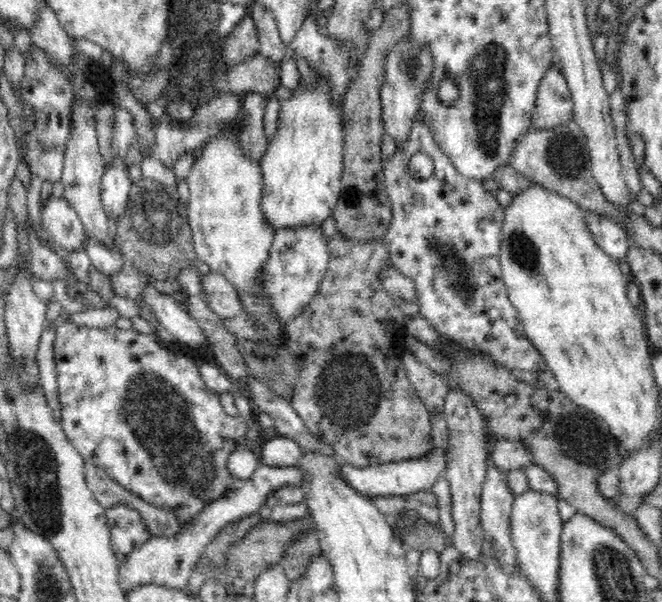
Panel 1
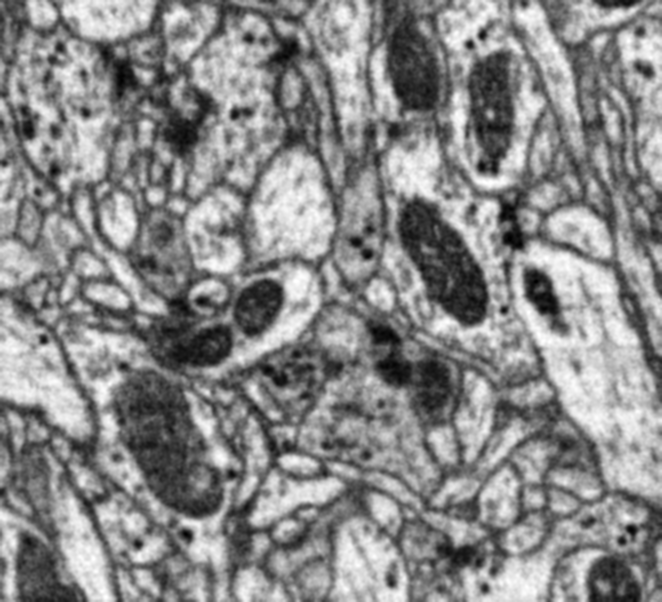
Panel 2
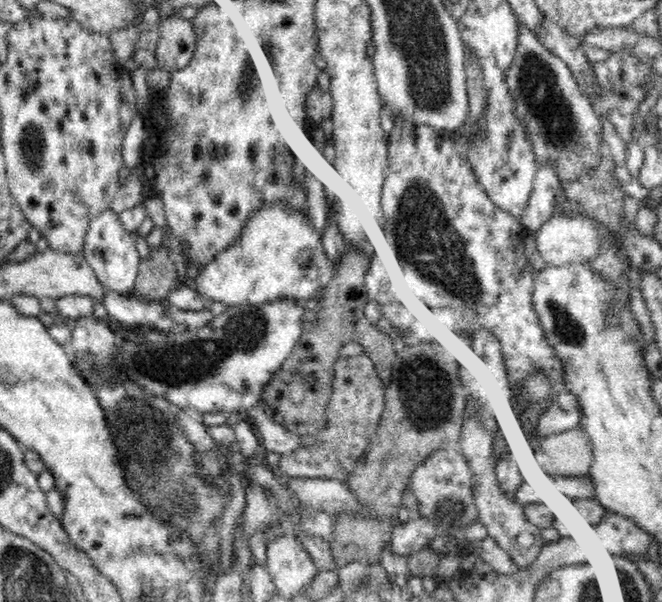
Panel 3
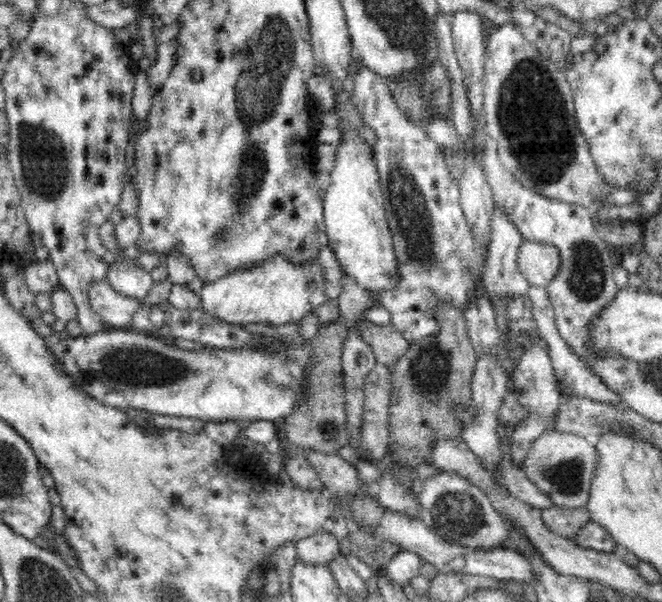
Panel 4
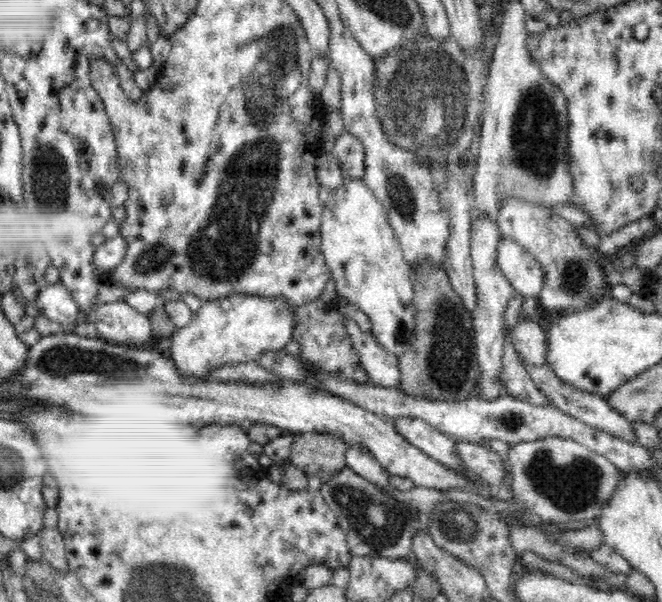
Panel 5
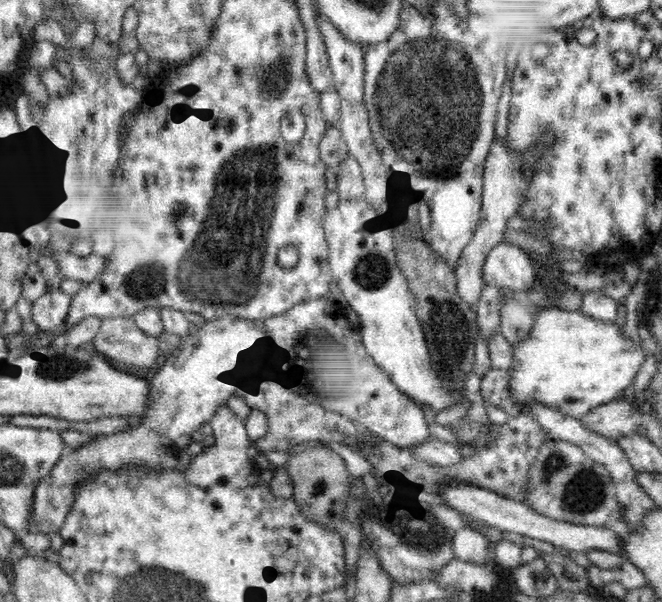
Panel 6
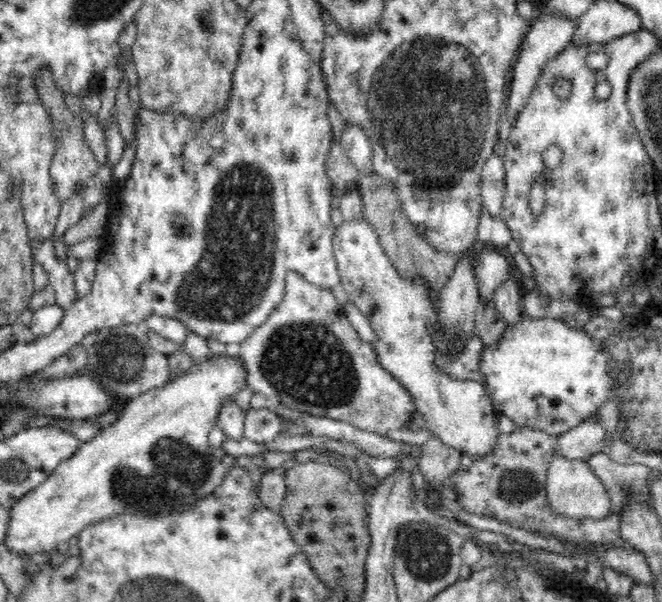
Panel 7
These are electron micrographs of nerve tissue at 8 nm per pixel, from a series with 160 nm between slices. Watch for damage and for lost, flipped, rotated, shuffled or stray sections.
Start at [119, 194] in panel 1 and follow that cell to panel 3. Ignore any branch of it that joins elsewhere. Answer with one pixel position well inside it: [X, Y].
[110, 250]

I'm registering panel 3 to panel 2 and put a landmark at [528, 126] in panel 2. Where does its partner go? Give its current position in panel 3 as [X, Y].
[536, 121]

